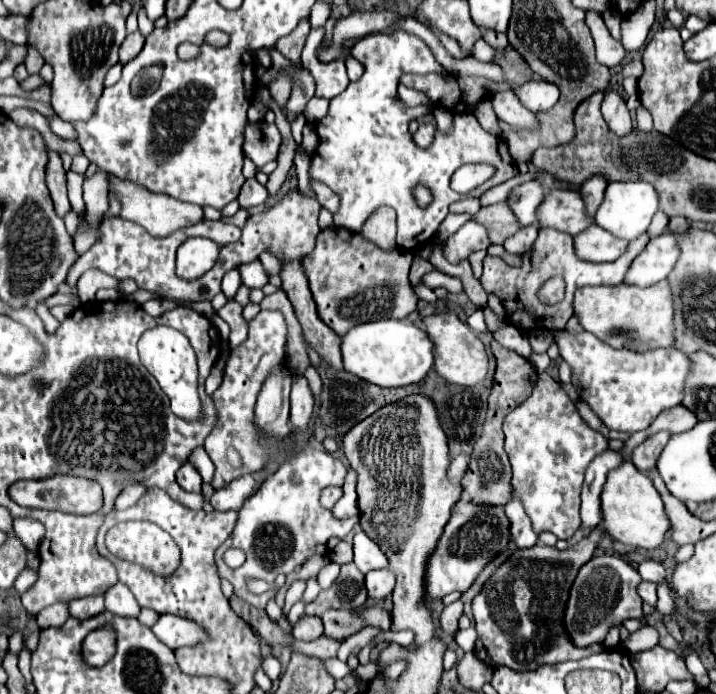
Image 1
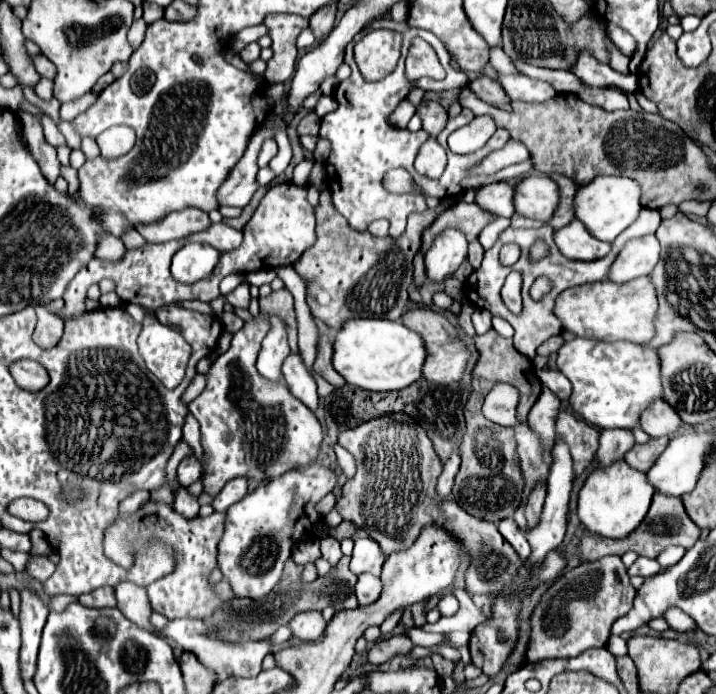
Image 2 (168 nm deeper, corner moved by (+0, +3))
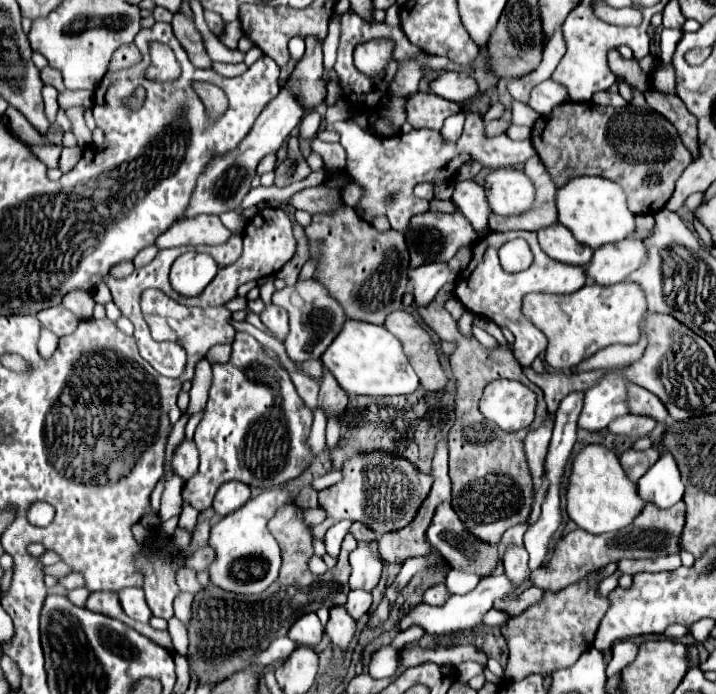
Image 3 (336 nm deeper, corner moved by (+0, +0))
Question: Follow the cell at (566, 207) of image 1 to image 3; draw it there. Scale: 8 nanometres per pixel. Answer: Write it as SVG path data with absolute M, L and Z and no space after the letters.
M494 168L482 184L492 212L502 216L522 214L532 206L534 186L520 168Z

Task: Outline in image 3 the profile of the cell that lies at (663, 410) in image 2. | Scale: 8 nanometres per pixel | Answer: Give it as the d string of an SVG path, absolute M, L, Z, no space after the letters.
M630 384L630 412L642 414L642 416L652 416L658 422L668 420L668 412L666 412L664 404L660 402L660 398L636 384Z

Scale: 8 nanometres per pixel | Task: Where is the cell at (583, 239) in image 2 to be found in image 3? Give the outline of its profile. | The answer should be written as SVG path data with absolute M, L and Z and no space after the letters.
M562 224L546 226L538 232L540 248L554 260L564 264L576 264L586 266L592 258L592 248L580 244L572 232Z

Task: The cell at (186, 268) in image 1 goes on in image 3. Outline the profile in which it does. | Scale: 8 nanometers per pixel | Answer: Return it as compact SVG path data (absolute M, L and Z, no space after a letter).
M186 252L176 258L170 270L172 288L180 296L198 296L214 280L218 264L212 256L200 252Z

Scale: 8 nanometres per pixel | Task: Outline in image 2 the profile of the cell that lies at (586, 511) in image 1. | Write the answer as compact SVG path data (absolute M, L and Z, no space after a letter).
M606 429L600 433L600 447L598 447L598 469L604 469L620 459L624 459L626 451L634 445L632 431L626 429Z

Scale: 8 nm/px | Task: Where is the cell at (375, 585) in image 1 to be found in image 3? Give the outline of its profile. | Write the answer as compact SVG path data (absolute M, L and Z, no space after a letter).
M352 590L348 596L348 602L346 602L346 612L350 612L350 616L354 620L360 620L362 616L368 614L370 606L372 606L372 594L370 592Z

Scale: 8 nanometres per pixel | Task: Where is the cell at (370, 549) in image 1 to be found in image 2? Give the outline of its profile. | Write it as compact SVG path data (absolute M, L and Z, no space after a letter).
M356 535L352 552L350 569L360 575L360 573L372 573L380 575L382 563L384 563L384 553L380 551L378 543L372 541L368 535Z

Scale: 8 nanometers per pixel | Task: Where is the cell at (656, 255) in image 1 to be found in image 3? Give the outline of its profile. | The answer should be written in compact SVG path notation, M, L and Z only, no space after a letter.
M628 236L626 240L596 248L590 264L586 264L586 276L600 286L610 286L626 280L626 276L634 272L634 268L642 266L644 260L644 244Z

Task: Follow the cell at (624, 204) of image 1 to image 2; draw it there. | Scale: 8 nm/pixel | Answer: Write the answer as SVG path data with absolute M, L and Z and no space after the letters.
M596 177L592 183L580 187L576 197L576 217L600 241L612 243L624 229L628 229L642 211L642 187L630 177Z

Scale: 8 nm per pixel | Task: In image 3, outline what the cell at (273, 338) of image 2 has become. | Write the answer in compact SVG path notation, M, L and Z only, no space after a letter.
M266 304L266 308L260 312L260 318L278 340L284 340L288 336L288 312L284 308L276 304Z

